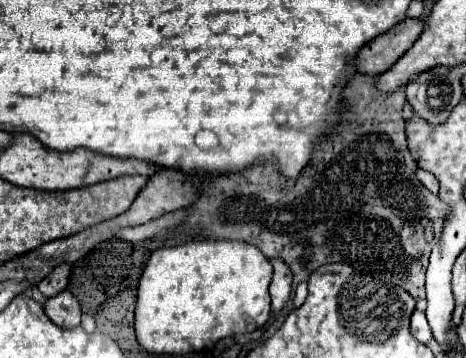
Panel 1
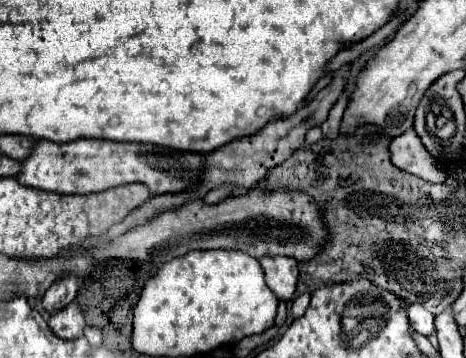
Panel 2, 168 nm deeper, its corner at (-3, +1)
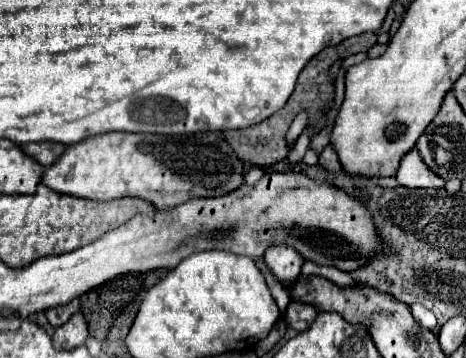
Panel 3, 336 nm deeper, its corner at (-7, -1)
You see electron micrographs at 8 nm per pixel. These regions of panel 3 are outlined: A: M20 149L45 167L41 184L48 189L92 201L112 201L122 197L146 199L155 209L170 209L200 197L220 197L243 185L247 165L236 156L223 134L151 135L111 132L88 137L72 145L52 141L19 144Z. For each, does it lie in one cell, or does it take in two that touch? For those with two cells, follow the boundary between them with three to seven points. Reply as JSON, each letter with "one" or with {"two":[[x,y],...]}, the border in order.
{"A":{"two":[[67,145],[60,156],[45,168]]}}

